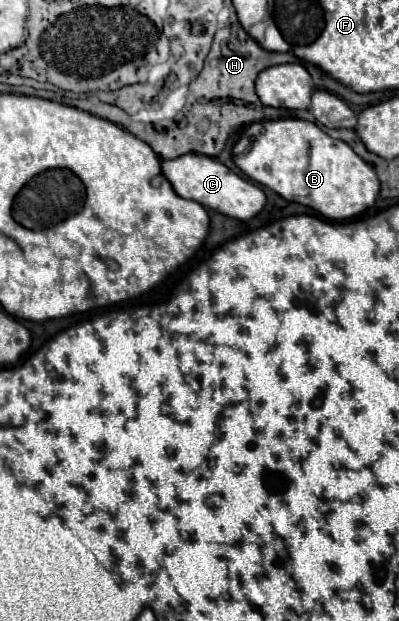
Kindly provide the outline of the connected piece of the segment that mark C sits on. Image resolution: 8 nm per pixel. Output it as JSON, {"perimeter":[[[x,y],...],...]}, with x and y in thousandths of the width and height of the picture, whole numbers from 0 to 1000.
{"perimeter":[[[474,246],[474,250],[454,250],[444,256],[409,259],[404,272],[409,272],[409,285],[429,291],[434,304],[454,317],[484,320],[544,343],[569,346],[569,349],[619,356],[619,353],[639,349],[664,333],[664,311],[639,295],[599,285],[594,279],[584,279],[579,272],[569,272],[554,259],[544,259],[534,253]]]}

